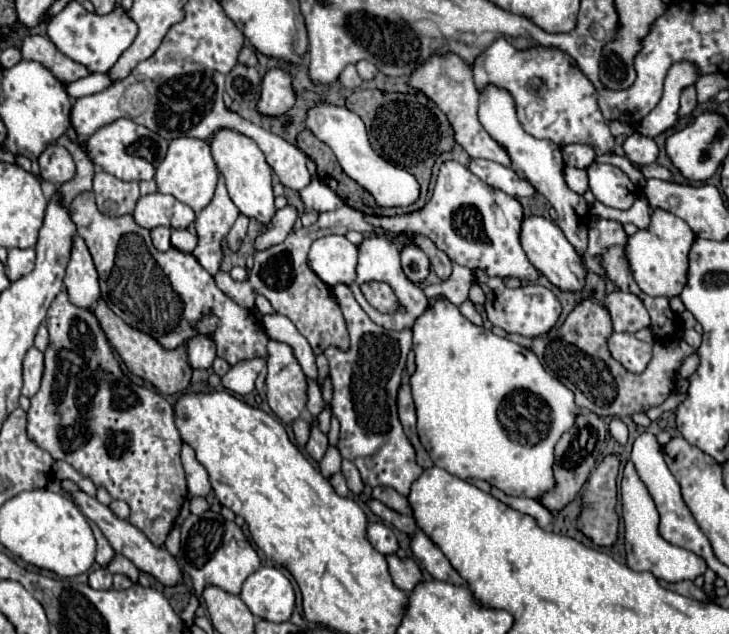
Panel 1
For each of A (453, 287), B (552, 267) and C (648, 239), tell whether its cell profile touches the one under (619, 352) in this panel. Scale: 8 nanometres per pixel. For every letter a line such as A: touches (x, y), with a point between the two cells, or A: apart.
A: apart
B: apart
C: apart

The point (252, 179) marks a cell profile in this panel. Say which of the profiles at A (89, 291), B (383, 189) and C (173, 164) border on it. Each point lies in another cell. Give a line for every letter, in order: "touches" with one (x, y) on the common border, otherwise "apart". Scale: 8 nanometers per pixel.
A: apart
B: apart
C: touches (213, 159)

